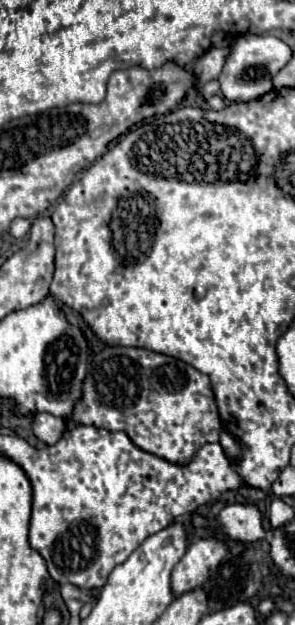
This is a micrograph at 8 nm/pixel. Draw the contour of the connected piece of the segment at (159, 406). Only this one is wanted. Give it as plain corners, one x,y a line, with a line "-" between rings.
104,347
88,365
84,397
72,419
82,425
124,431
136,447
174,465
188,465
206,443
216,443
222,431
208,375
174,357
134,349

